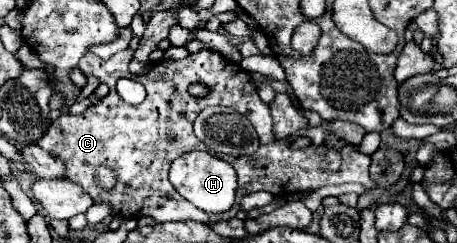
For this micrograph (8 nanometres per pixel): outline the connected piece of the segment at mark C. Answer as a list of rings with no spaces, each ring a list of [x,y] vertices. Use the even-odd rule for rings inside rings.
[[[199,51],[199,53],[191,53],[189,57],[181,59],[181,61],[159,61],[159,63],[151,63],[151,71],[143,77],[135,77],[139,83],[143,83],[143,87],[147,89],[147,97],[141,105],[129,105],[125,103],[115,89],[115,95],[107,95],[101,103],[89,107],[85,113],[81,115],[67,115],[63,113],[59,119],[55,119],[47,131],[47,135],[39,141],[39,145],[43,149],[47,149],[53,155],[59,155],[59,159],[65,161],[67,167],[67,179],[73,183],[79,183],[91,197],[95,203],[103,203],[107,201],[113,207],[113,215],[115,217],[153,217],[159,223],[165,221],[183,221],[183,219],[195,219],[201,223],[209,223],[209,221],[223,221],[231,217],[231,211],[221,213],[221,215],[209,215],[205,211],[199,211],[197,207],[193,207],[191,203],[187,203],[187,199],[183,199],[175,187],[171,185],[167,173],[171,163],[181,157],[187,151],[209,151],[205,143],[199,143],[199,139],[195,139],[193,135],[193,121],[197,119],[197,115],[209,107],[209,105],[227,105],[237,109],[239,113],[243,113],[245,117],[249,117],[251,125],[255,125],[257,133],[259,133],[259,143],[261,145],[269,145],[269,143],[277,143],[275,133],[273,133],[273,123],[271,123],[271,113],[269,113],[269,105],[263,103],[257,95],[257,87],[255,83],[251,83],[251,77],[247,71],[243,71],[237,63],[223,59],[219,53],[215,51]],[[193,81],[203,81],[205,85],[209,85],[211,93],[203,99],[195,99],[189,95],[187,87]],[[167,135],[175,135],[175,141],[169,141]],[[97,165],[109,165],[115,169],[117,173],[117,185],[113,191],[105,191],[101,189],[95,179],[95,167]]]

